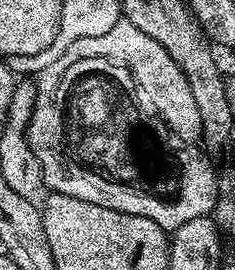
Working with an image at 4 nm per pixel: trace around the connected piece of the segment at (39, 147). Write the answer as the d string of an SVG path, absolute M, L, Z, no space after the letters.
M121 20L117 24L113 24L113 28L109 28L109 32L105 32L101 36L89 36L88 38L82 38L77 40L73 44L69 44L69 48L65 48L65 52L61 56L57 56L57 60L53 60L53 64L46 66L44 70L40 70L37 77L34 79L36 86L36 104L35 111L32 113L32 118L28 122L28 128L26 130L26 138L29 148L36 154L37 160L40 161L41 172L43 173L43 185L48 191L64 194L65 196L77 196L77 200L89 200L89 204L101 204L105 208L113 208L117 212L125 212L126 214L132 214L133 216L145 216L149 220L153 220L153 224L157 224L165 231L173 232L177 228L181 228L181 224L189 224L189 220L194 218L206 218L212 213L211 209L214 208L215 202L215 186L217 182L216 175L212 173L209 176L199 176L203 172L189 172L187 174L193 174L193 176L185 176L183 180L183 192L181 192L181 198L177 204L173 206L165 206L165 204L158 205L155 200L139 194L139 192L133 192L133 190L127 190L123 186L117 186L117 184L109 184L109 182L100 181L100 178L95 177L93 174L87 173L85 170L81 170L76 166L71 166L70 162L61 160L59 149L54 147L53 135L56 133L57 127L60 126L59 110L55 107L55 95L52 95L52 90L55 90L55 85L59 82L60 74L63 74L64 67L68 67L70 63L75 62L75 59L85 58L87 55L105 54L114 55L114 58L126 59L128 65L135 70L135 77L139 79L138 87L141 88L141 92L146 95L147 98L155 98L155 94L165 94L165 96L159 96L159 100L167 102L167 100L177 100L173 104L181 104L181 96L175 96L175 94L181 94L181 68L173 59L169 56L169 52L165 52L165 48L161 48L161 44L157 44L157 40L153 40L153 36L145 36L145 32L141 32L141 28L135 28L131 22Z

